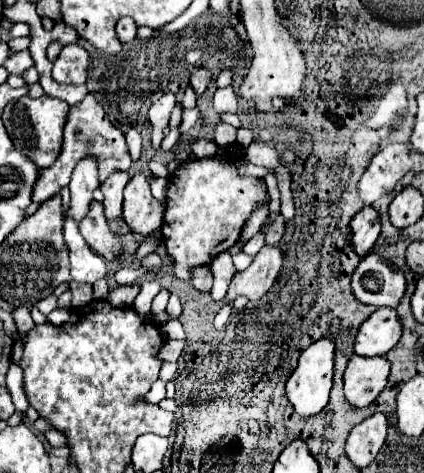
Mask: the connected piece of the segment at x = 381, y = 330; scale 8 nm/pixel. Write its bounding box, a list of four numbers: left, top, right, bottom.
[354,308,402,356]

